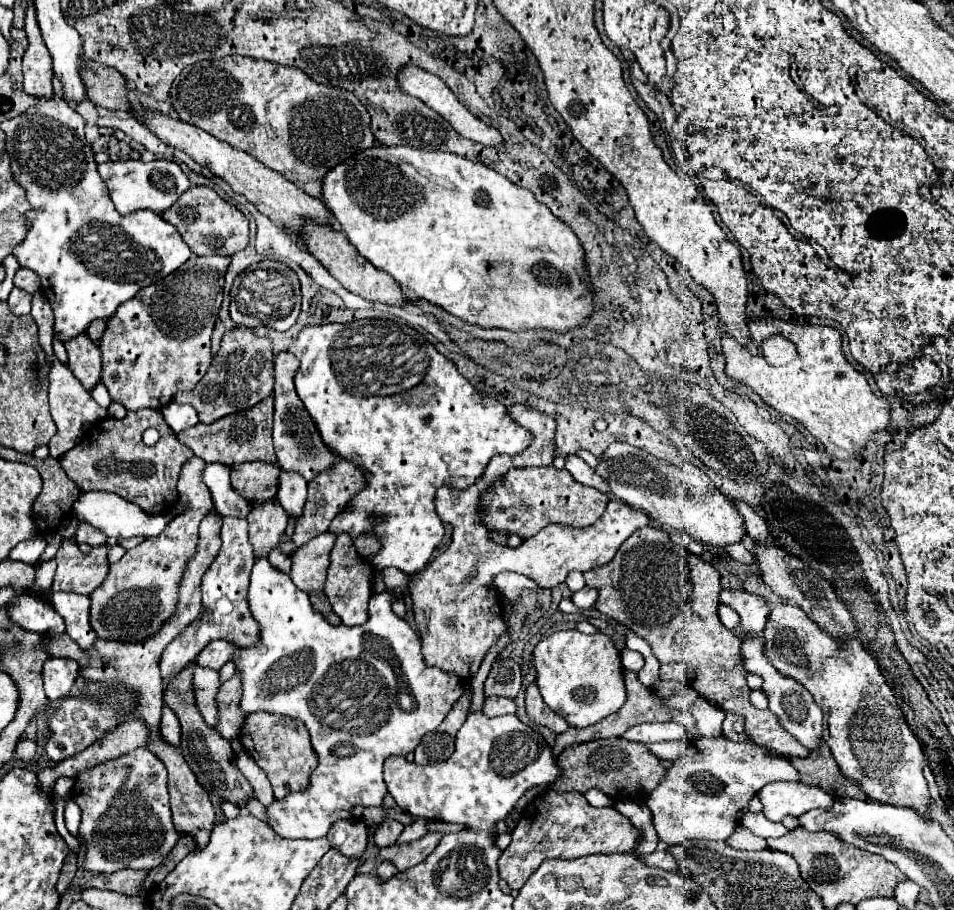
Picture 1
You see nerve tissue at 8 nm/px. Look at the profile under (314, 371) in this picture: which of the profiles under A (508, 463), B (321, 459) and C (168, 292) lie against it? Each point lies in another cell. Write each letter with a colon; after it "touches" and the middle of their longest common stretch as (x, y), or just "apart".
A: touches (487, 465)
B: touches (307, 409)
C: apart

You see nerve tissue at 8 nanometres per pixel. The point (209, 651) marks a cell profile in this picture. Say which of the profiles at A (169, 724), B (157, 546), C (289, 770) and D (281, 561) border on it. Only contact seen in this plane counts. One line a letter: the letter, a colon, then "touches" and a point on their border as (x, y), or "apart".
A: apart
B: apart
C: apart
D: apart

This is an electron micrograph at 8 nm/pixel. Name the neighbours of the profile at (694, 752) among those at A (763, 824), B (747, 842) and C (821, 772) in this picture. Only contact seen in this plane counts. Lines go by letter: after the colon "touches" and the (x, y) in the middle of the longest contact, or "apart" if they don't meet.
A: touches (743, 816)
B: touches (732, 832)
C: touches (795, 768)

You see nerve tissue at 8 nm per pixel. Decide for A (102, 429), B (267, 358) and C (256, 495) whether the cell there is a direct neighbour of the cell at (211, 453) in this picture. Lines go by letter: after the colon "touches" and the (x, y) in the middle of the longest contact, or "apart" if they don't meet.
A: touches (185, 444)
B: touches (235, 412)
C: touches (254, 460)

